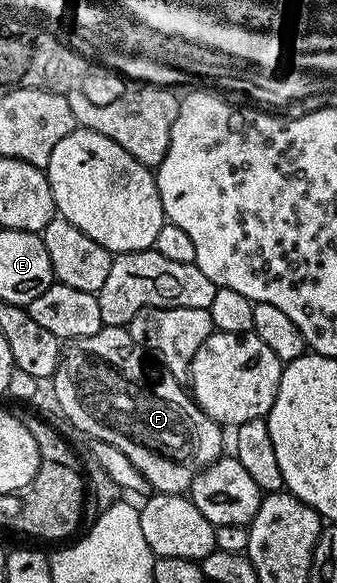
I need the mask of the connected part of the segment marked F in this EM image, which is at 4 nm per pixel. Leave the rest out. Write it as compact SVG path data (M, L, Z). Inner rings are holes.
M105 326L89 338L77 338L66 341L59 357L59 368L53 377L55 400L67 420L79 432L84 432L91 440L103 437L103 428L111 434L117 434L129 440L135 448L141 448L153 456L153 462L147 464L145 478L155 492L174 492L183 494L190 489L197 474L210 466L213 461L224 455L224 429L213 418L209 418L199 409L190 391L168 368L164 368L158 359L147 360L148 353L144 345L138 344L123 326ZM119 376L125 376L125 382L119 384Z

